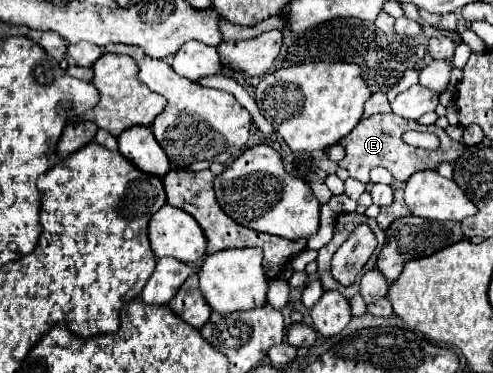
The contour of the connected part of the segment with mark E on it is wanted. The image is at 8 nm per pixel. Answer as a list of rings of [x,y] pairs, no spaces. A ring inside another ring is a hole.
[[[388,112],[388,114],[374,114],[374,116],[368,116],[368,118],[362,118],[362,122],[348,134],[340,140],[340,144],[346,148],[346,158],[338,164],[340,168],[346,168],[350,172],[352,178],[368,184],[368,172],[376,166],[382,166],[386,170],[392,172],[392,176],[400,182],[406,182],[414,172],[420,172],[420,170],[428,170],[428,168],[436,168],[436,164],[440,162],[454,162],[464,146],[460,142],[454,142],[444,128],[438,128],[436,124],[430,124],[430,126],[422,126],[418,124],[416,120],[406,120],[406,118],[400,118],[396,116],[394,112]],[[406,130],[420,130],[420,132],[434,132],[438,138],[440,138],[440,146],[438,150],[422,150],[422,148],[414,148],[410,144],[406,144],[402,140],[402,134]]]

